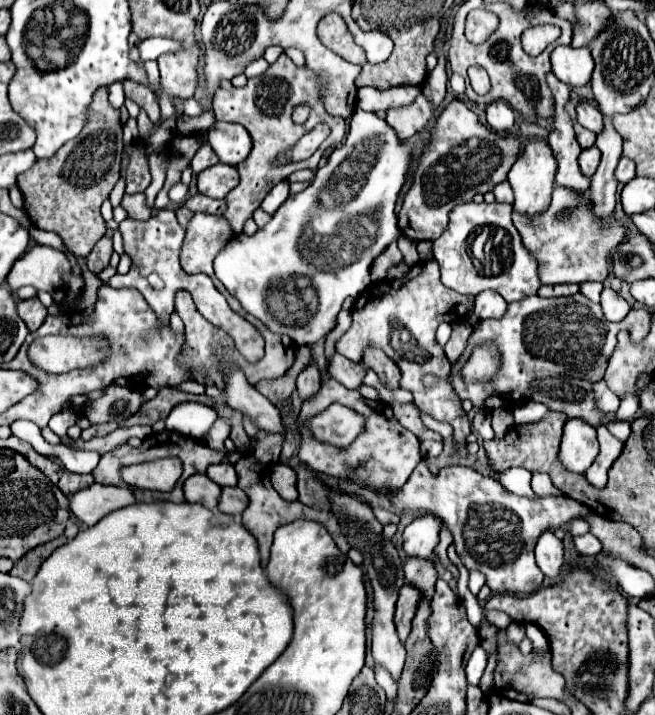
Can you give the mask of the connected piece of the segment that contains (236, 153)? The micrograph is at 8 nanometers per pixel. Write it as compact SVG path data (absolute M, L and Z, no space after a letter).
M225 122L213 124L207 142L213 146L221 162L233 166L243 162L253 146L249 132L241 124L225 124Z

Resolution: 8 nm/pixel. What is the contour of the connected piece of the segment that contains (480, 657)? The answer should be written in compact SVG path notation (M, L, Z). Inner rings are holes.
M477 646L475 652L471 654L469 662L467 662L467 668L465 668L465 676L467 676L467 682L471 686L479 686L479 680L483 676L485 664L487 664L487 654L485 654L485 650L481 646Z

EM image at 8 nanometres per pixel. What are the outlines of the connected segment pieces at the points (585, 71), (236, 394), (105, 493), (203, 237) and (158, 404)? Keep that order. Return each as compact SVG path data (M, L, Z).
M557 46L551 54L551 72L571 88L589 84L593 74L593 58L589 48Z
M241 372L225 376L227 406L243 412L259 430L267 434L283 434L283 418L277 406L273 406L263 394L259 394Z
M93 484L85 490L79 490L71 498L69 508L81 522L85 522L87 526L93 526L109 512L119 510L129 504L135 504L135 502L137 502L137 498L135 498L133 490L127 486Z
M193 212L187 224L187 236L181 250L181 266L187 274L203 272L211 276L215 286L221 282L215 278L213 260L215 256L235 238L229 222L223 216L213 216L207 212Z
M161 388L159 394L145 402L141 406L141 410L137 414L133 414L133 418L125 420L121 426L133 426L133 424L149 424L153 426L157 420L165 420L169 416L169 412L181 404L181 402L201 402L205 406L213 406L213 398L209 398L207 394L185 394L185 392L179 392L175 388Z

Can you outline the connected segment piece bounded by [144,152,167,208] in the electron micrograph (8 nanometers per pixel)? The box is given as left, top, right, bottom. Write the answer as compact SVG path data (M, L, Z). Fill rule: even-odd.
M154 152L149 157L149 167L152 176L151 186L145 190L144 194L147 194L147 204L153 208L153 200L157 196L157 192L163 188L165 182L166 172L166 157L167 153Z

